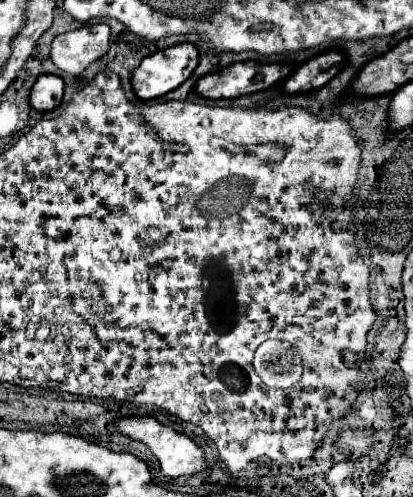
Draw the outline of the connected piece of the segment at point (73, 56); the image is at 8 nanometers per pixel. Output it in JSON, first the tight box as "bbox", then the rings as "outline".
{"bbox":[51,23,109,77],"outline":[[[97,23],[61,33],[51,43],[51,61],[65,73],[79,77],[109,49],[109,25]]]}

